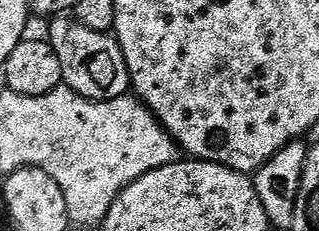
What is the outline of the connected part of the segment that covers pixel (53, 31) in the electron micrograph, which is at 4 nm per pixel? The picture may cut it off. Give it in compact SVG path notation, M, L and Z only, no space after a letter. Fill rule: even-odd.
M57 18L47 33L49 45L59 54L59 66L63 66L64 87L75 90L88 100L113 100L116 96L124 96L130 91L127 58L123 58L123 50L117 37L107 32L87 30L75 18Z

